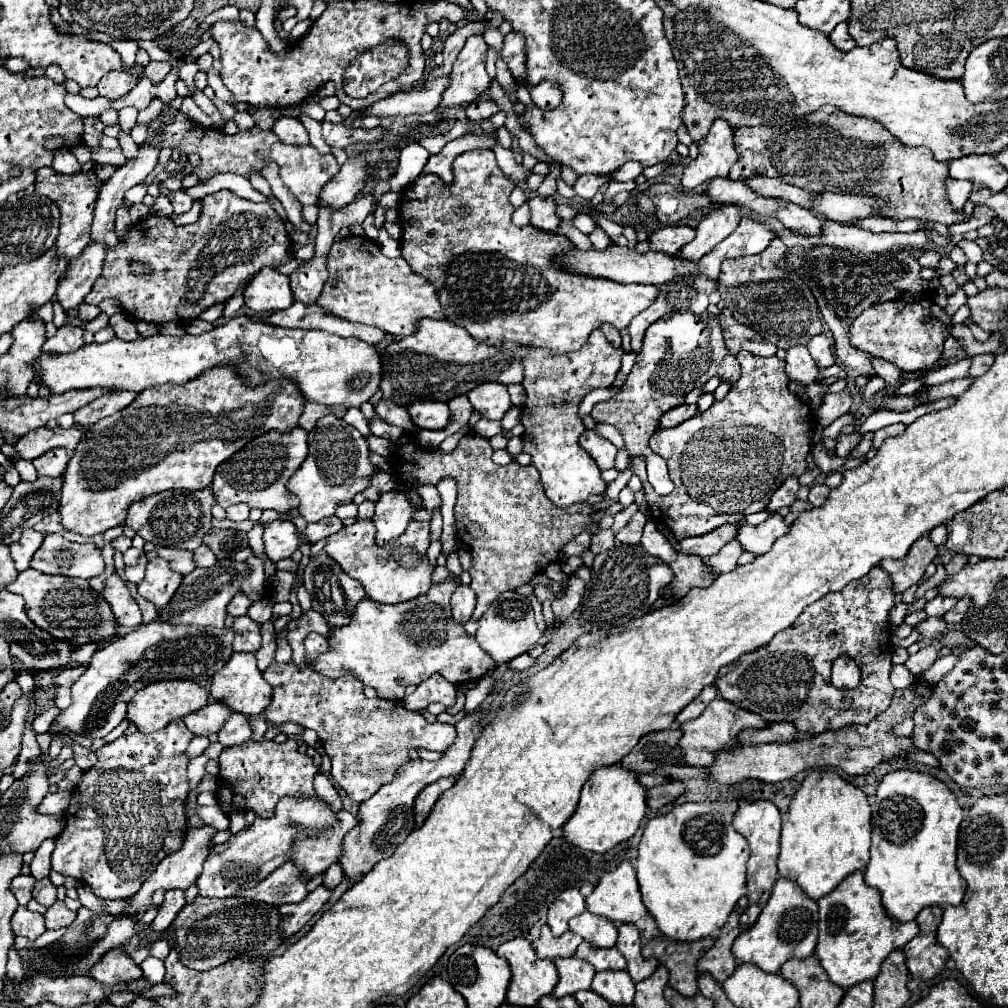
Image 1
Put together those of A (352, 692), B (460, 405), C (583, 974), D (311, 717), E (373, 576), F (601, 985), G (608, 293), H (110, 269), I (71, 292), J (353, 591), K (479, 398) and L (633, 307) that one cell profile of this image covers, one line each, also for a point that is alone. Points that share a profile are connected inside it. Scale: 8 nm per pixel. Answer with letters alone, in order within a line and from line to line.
A D
B
C
E
F
G L
H
I
J
K

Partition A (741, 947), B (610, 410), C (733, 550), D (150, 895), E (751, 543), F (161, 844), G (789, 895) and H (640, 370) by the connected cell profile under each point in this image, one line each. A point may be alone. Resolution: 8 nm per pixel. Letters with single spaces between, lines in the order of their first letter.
A G
B H
C
D
E
F

